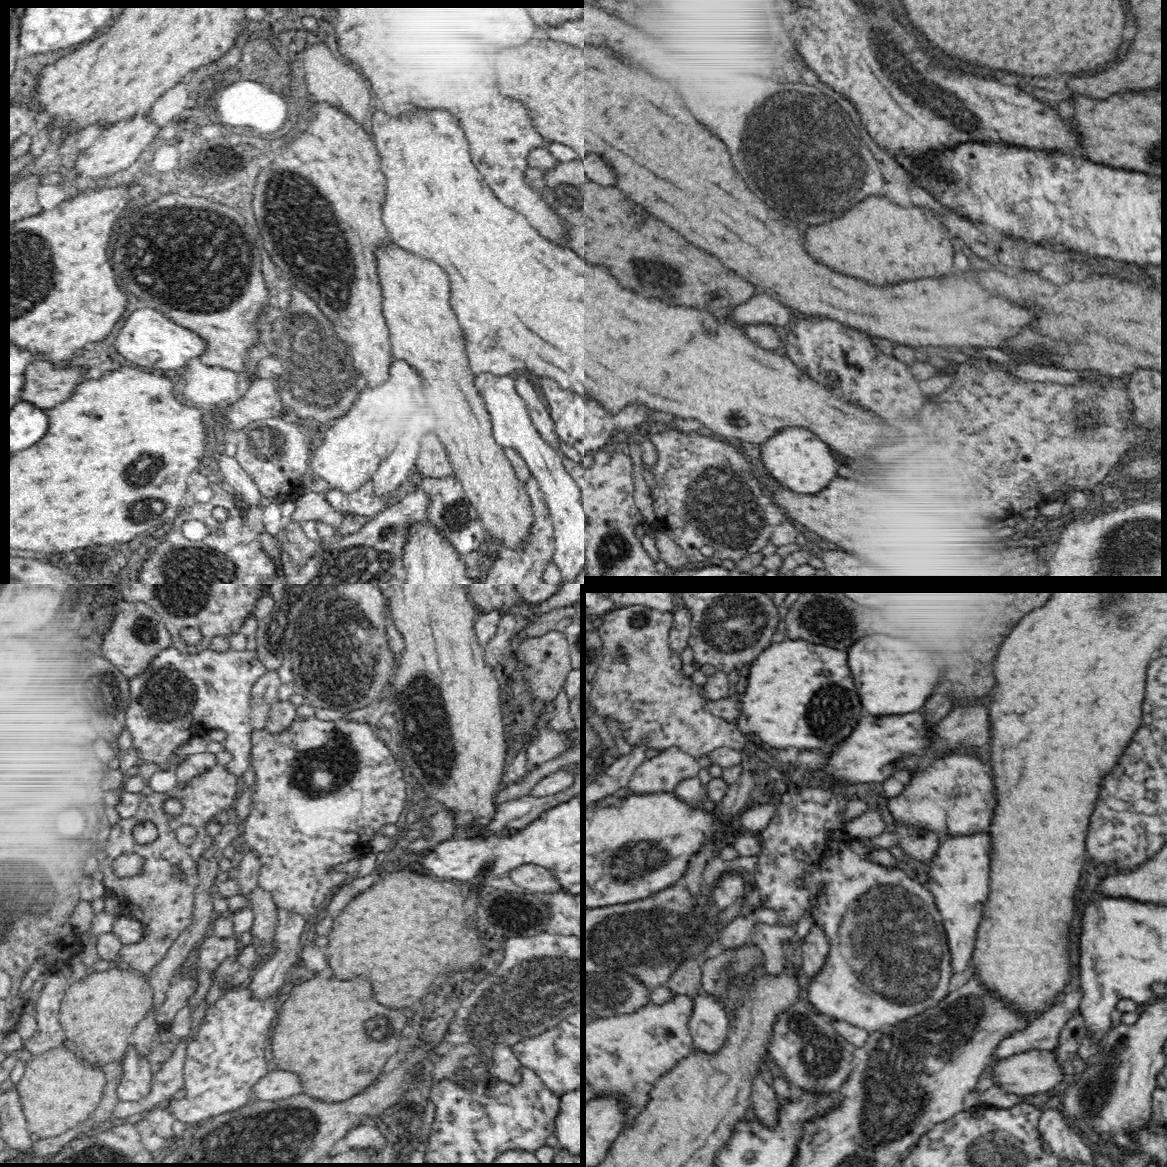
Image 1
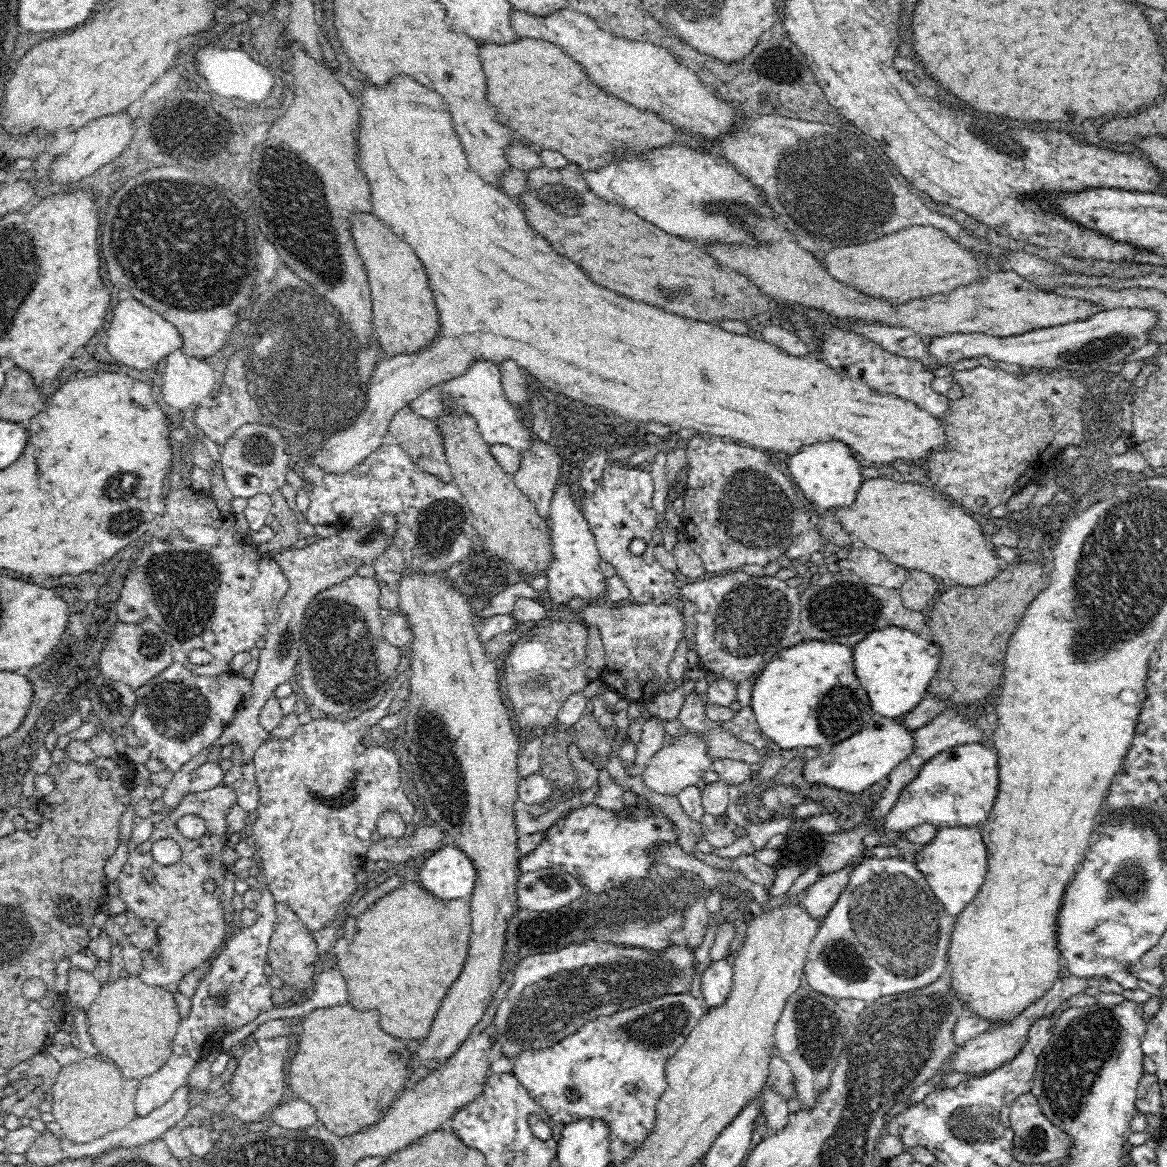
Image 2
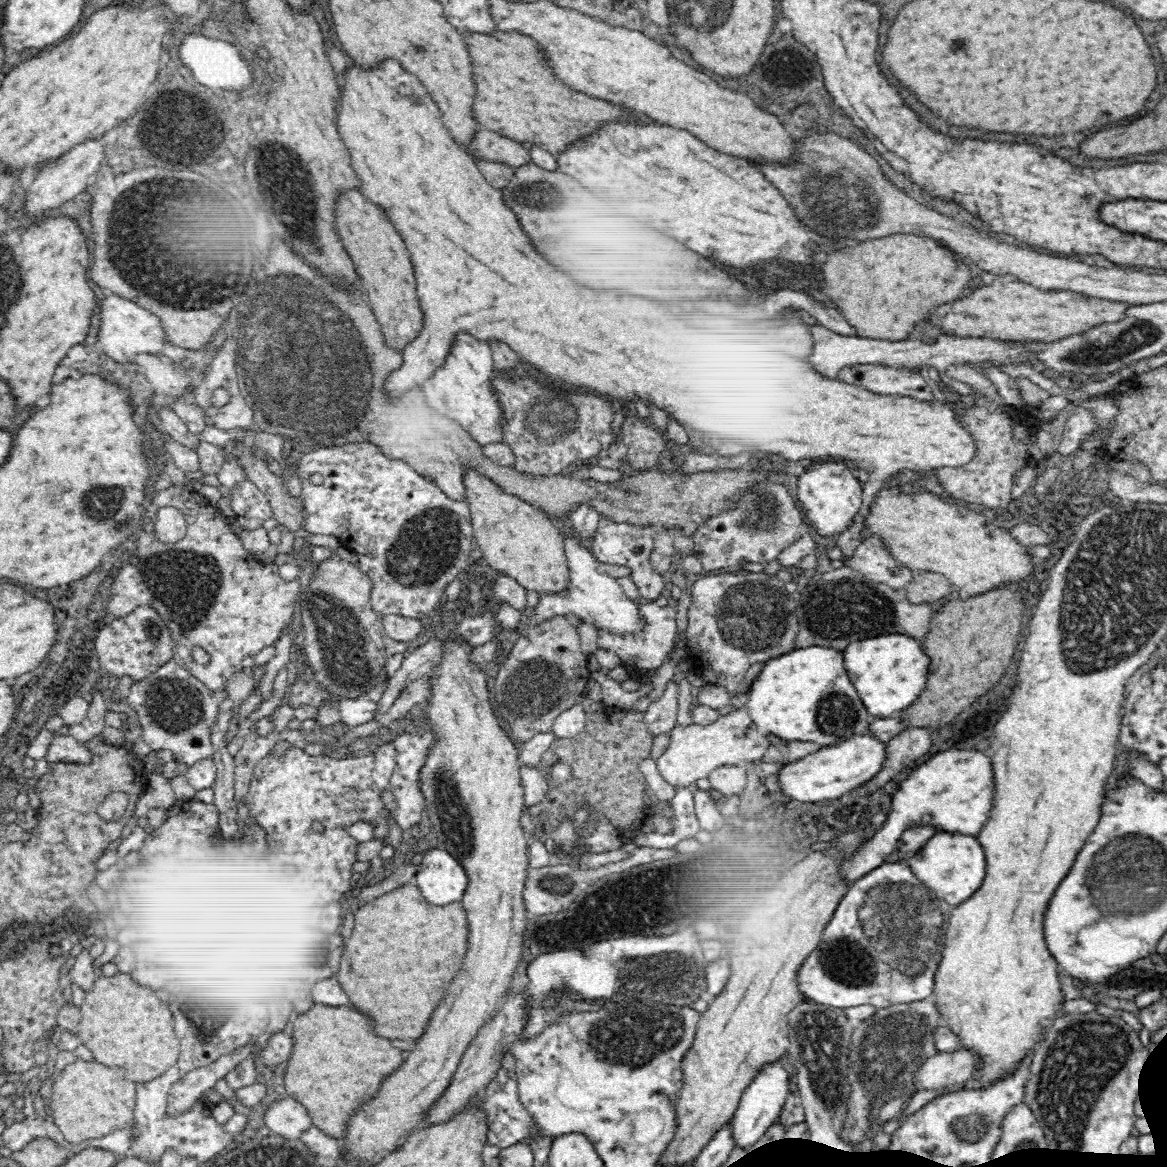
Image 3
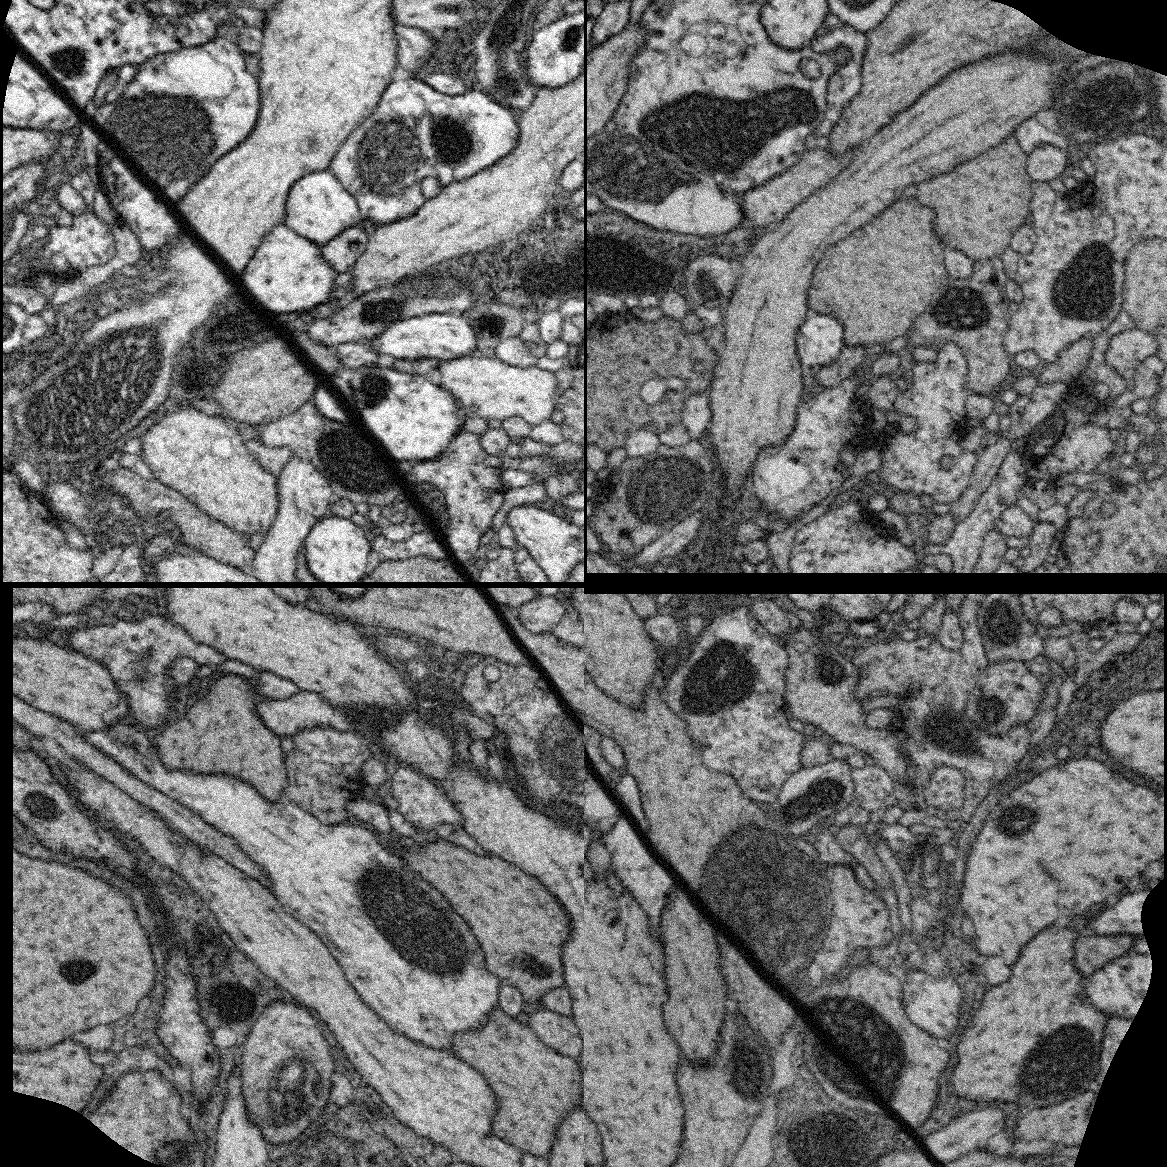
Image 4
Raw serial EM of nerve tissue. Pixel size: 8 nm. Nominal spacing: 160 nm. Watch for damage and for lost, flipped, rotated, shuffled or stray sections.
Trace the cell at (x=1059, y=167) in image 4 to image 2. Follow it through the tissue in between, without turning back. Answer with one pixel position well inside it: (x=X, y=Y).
(x=295, y=1114)

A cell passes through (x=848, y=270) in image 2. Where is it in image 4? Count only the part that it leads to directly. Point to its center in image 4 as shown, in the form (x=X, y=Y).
(x=219, y=735)

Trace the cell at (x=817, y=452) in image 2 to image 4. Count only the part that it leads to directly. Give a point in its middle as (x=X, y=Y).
(x=337, y=550)

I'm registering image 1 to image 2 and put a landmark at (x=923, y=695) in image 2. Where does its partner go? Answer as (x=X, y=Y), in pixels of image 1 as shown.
(x=911, y=702)

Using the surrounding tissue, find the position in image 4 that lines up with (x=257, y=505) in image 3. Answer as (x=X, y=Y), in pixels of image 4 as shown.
(x=854, y=781)

